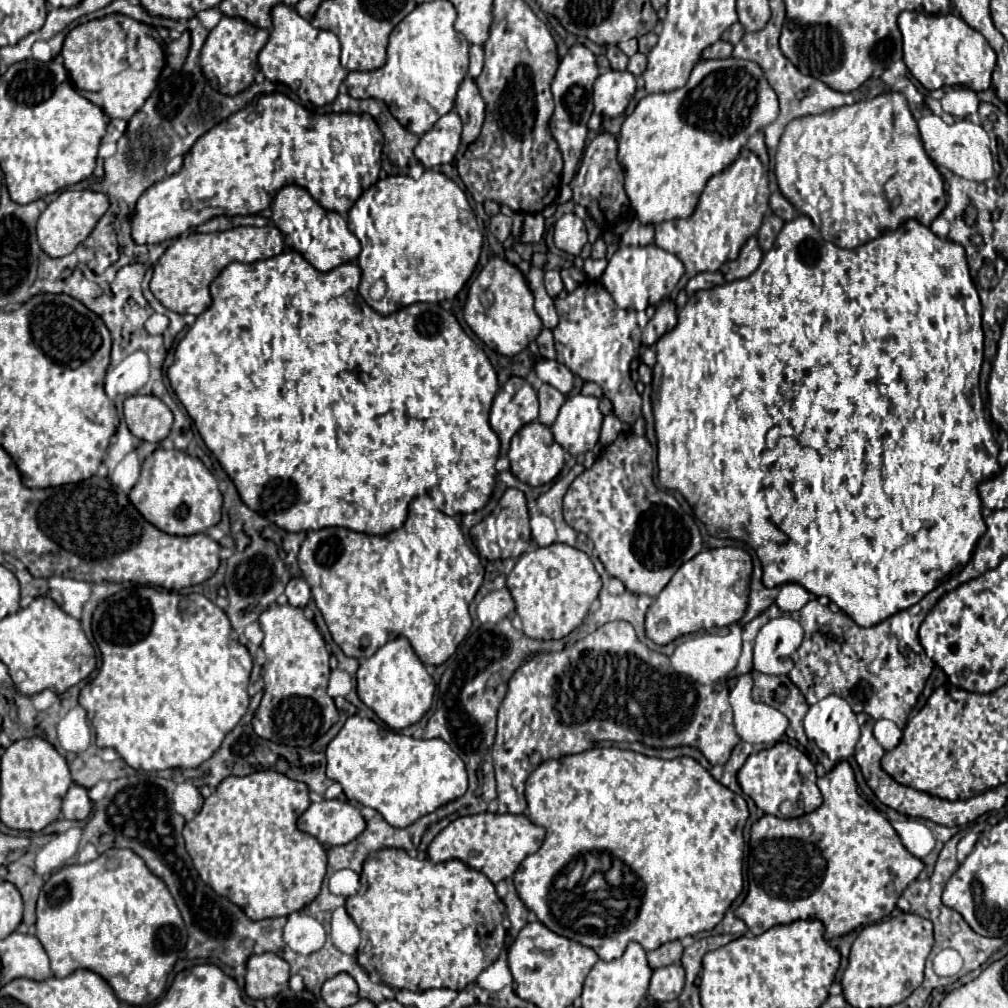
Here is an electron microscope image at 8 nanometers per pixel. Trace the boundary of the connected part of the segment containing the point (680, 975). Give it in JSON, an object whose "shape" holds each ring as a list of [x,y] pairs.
{"shape":[[[681,964],[665,966],[659,970],[653,970],[651,982],[649,982],[649,994],[659,1002],[675,1000],[685,984],[685,970]]]}

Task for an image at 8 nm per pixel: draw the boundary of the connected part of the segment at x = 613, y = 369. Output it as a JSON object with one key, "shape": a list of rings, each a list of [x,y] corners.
{"shape":[[[595,280],[579,284],[565,298],[555,298],[555,308],[559,314],[559,324],[553,330],[557,360],[585,382],[601,386],[619,420],[635,422],[641,414],[641,396],[631,379],[630,364],[639,347],[635,340],[642,337],[649,322],[646,312],[617,308],[605,286]]]}

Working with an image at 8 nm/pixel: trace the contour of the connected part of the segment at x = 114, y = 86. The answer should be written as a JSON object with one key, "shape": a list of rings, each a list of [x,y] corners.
{"shape":[[[111,14],[75,26],[63,42],[63,66],[75,88],[109,118],[129,120],[151,96],[165,66],[163,40],[153,26],[123,14]]]}

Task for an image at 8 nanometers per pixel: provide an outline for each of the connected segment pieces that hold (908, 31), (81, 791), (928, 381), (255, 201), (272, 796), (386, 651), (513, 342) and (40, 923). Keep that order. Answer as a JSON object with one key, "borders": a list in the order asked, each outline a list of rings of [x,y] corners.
{"borders":[[[[901,12],[899,30],[903,43],[902,60],[927,90],[937,90],[943,86],[967,86],[981,92],[991,86],[991,72],[997,56],[983,34],[965,24],[963,18],[955,14],[931,16],[921,12]]],[[[71,784],[63,798],[63,816],[67,820],[87,820],[91,814],[91,800],[87,796],[87,788],[79,784]]],[[[797,216],[783,226],[783,230],[779,232],[779,238],[775,240],[773,250],[769,250],[763,256],[761,266],[749,278],[733,280],[733,282],[715,286],[711,290],[701,290],[699,294],[693,294],[687,300],[685,308],[679,312],[677,326],[671,332],[667,332],[655,344],[657,368],[663,374],[663,384],[661,384],[661,390],[659,390],[659,402],[653,402],[659,486],[669,488],[669,490],[679,490],[685,496],[685,500],[693,506],[695,516],[705,526],[709,526],[707,532],[711,536],[715,536],[715,538],[735,538],[735,540],[743,540],[745,544],[749,544],[757,552],[757,556],[763,564],[763,584],[767,588],[781,586],[781,584],[787,584],[787,582],[801,584],[803,588],[807,588],[815,596],[829,596],[859,626],[865,626],[865,628],[875,626],[875,624],[891,618],[893,614],[911,608],[925,594],[929,594],[937,584],[941,584],[947,578],[959,574],[959,570],[969,562],[979,536],[985,532],[985,522],[983,522],[983,516],[981,516],[981,502],[979,502],[977,486],[979,486],[979,482],[985,482],[987,478],[993,478],[995,474],[999,474],[1001,468],[997,464],[999,446],[997,446],[997,440],[993,436],[993,428],[991,428],[991,424],[985,415],[984,402],[981,400],[981,392],[979,392],[979,370],[981,370],[981,364],[984,361],[984,341],[983,330],[981,330],[981,301],[978,291],[975,290],[975,284],[971,280],[965,250],[963,250],[961,244],[955,244],[951,240],[943,240],[943,238],[935,236],[921,222],[911,220],[911,222],[905,222],[903,226],[899,226],[897,230],[885,232],[879,238],[875,238],[875,240],[871,240],[871,242],[855,248],[855,250],[845,250],[845,248],[839,248],[831,242],[825,242],[821,238],[819,230],[815,228],[815,224],[811,222],[811,218]]],[[[261,94],[243,110],[205,132],[185,154],[181,170],[153,184],[139,198],[131,216],[131,238],[135,244],[161,244],[193,230],[215,216],[251,216],[269,208],[275,194],[287,186],[303,186],[325,210],[347,212],[357,198],[379,180],[381,134],[367,114],[311,114],[283,94]]],[[[265,770],[243,778],[227,776],[217,790],[205,798],[201,812],[183,828],[187,852],[201,880],[219,896],[237,904],[253,922],[303,910],[319,894],[327,864],[323,846],[313,836],[297,830],[297,818],[309,808],[309,804],[307,786],[279,772]]],[[[395,638],[379,648],[371,658],[363,660],[357,670],[357,694],[389,728],[403,730],[419,722],[431,708],[435,680],[427,674],[425,664],[417,658],[407,638]]],[[[491,258],[481,274],[469,286],[469,296],[463,308],[465,322],[479,340],[503,356],[515,356],[533,342],[541,332],[541,320],[533,310],[533,294],[525,276],[517,266],[503,258]]],[[[111,848],[107,852],[103,852],[99,858],[95,858],[93,862],[87,862],[87,864],[71,864],[71,866],[63,866],[61,870],[57,870],[55,874],[51,874],[51,878],[45,882],[41,894],[39,894],[39,902],[37,902],[37,938],[39,942],[43,944],[49,960],[51,960],[51,970],[53,970],[53,976],[57,978],[65,978],[69,974],[73,974],[75,970],[79,968],[85,968],[85,970],[91,970],[95,974],[99,974],[115,992],[115,996],[125,1002],[125,1004],[131,1004],[131,1006],[149,1006],[153,1004],[165,990],[165,984],[167,984],[167,976],[169,972],[173,970],[177,958],[179,958],[179,952],[185,948],[185,942],[187,942],[187,928],[181,920],[181,914],[175,906],[175,900],[171,898],[167,886],[163,886],[163,880],[157,878],[155,874],[151,874],[145,866],[145,862],[131,850],[119,850],[119,848]]]]}

